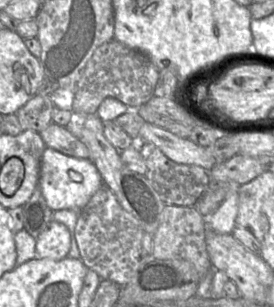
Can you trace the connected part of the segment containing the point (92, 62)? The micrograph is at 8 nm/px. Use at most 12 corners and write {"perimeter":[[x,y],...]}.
{"perimeter":[[112,39],[86,63],[72,112],[96,114],[107,97],[137,109],[160,70]]}

